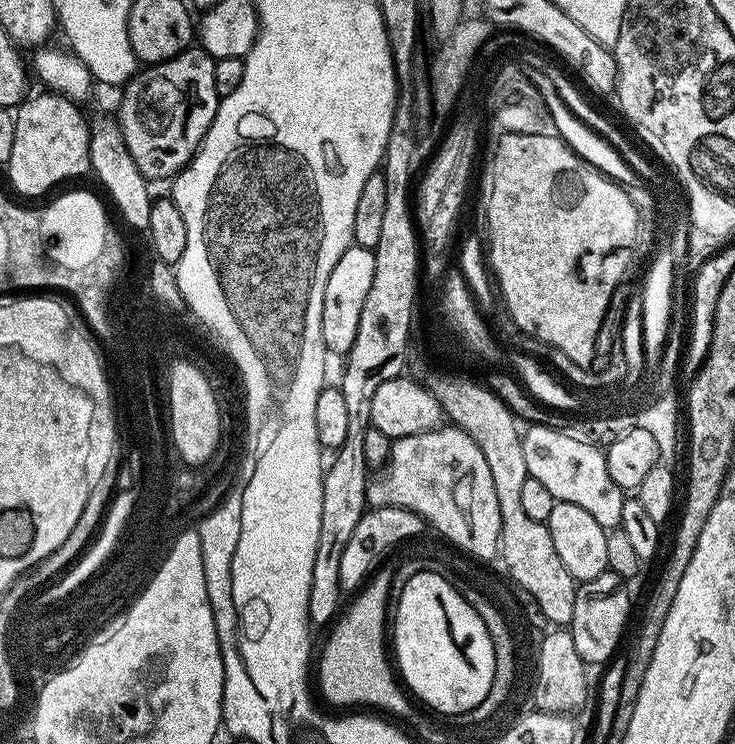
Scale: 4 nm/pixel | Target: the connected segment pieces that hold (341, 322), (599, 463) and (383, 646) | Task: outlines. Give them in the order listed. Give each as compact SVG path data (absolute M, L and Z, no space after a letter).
M353 243L346 254L338 258L334 270L330 270L330 278L326 278L326 294L322 298L322 342L329 353L346 354L354 346L362 305L366 302L366 294L370 294L370 286L374 286L375 257L373 249Z
M528 424L523 429L521 444L528 475L538 478L556 501L582 506L582 510L588 511L597 520L598 526L606 530L620 527L626 492L618 486L618 482L614 482L614 478L610 478L603 447L578 442L560 429L545 424Z
M382 568L373 571L367 583L349 599L353 600L349 604L347 601L346 607L327 629L324 649L318 652L320 692L334 707L340 708L336 710L379 710L384 713L404 712L408 708L409 697L390 651L393 644L387 618L393 569Z

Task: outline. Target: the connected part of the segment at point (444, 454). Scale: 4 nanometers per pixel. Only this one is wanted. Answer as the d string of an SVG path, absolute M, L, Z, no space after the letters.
M441 426L432 432L393 439L390 445L388 476L369 479L367 503L372 508L405 508L423 519L428 517L428 510L456 510L458 538L460 532L466 534L464 528L480 532L480 552L475 559L488 562L492 555L495 557L502 530L498 497L486 458L470 434L455 426Z

